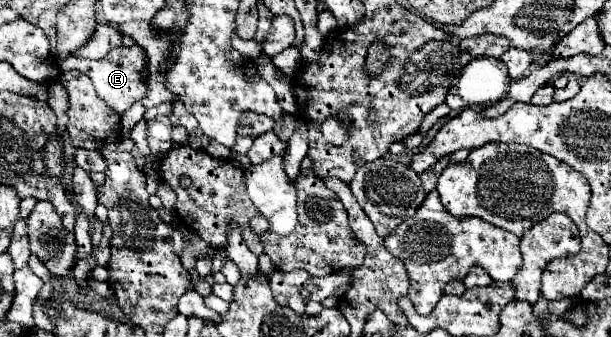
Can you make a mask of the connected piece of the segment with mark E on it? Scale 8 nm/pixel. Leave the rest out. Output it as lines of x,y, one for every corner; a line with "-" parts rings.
118,46
114,50
110,50
102,60
80,60
74,56
68,56
60,62
60,72
68,72
68,70
78,70
82,74
86,74
94,86
98,96
110,104
116,112
126,112
136,100
140,100
142,96
146,96
146,80
142,76
142,68
146,66
146,54
140,46

